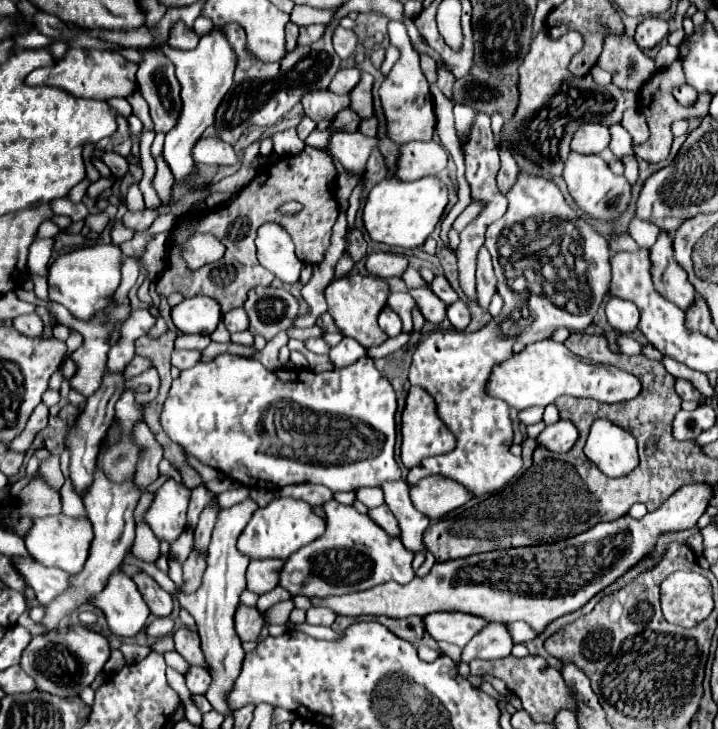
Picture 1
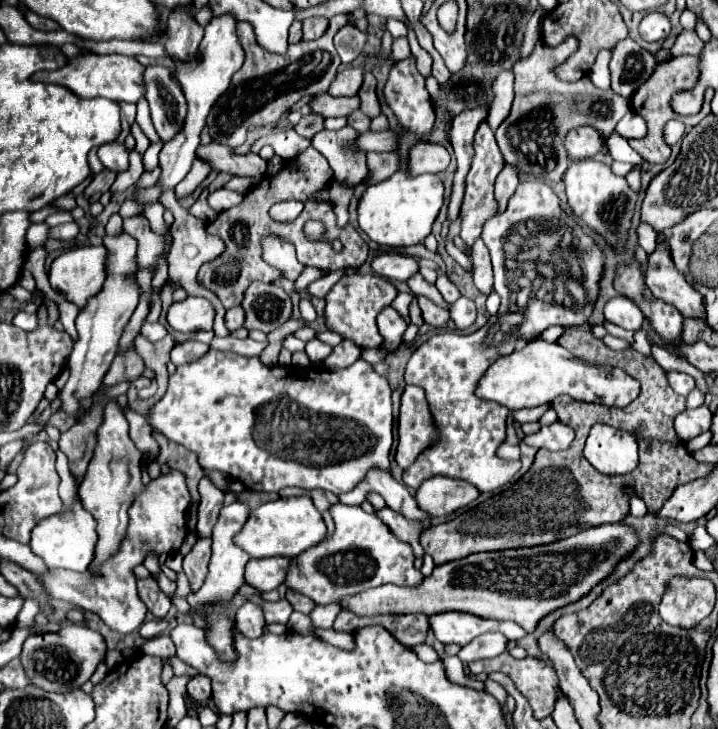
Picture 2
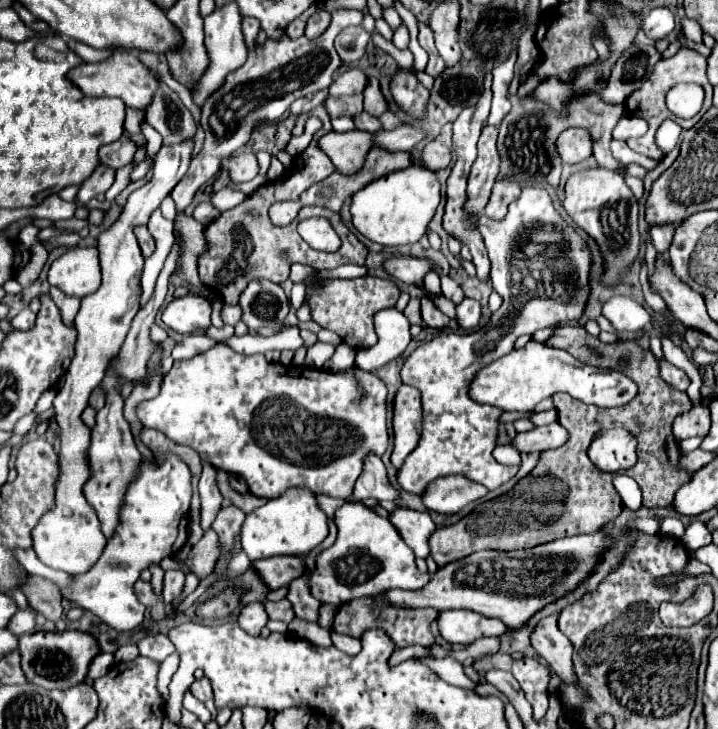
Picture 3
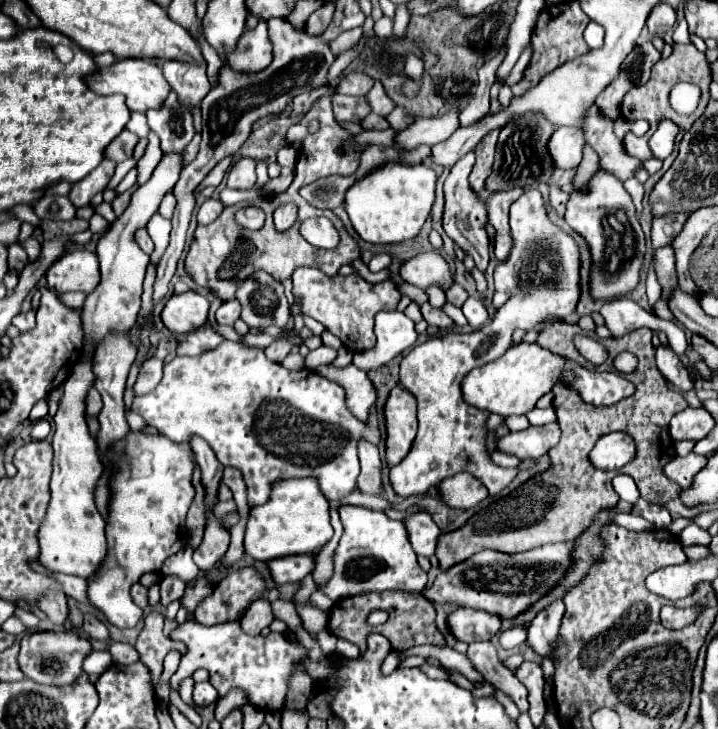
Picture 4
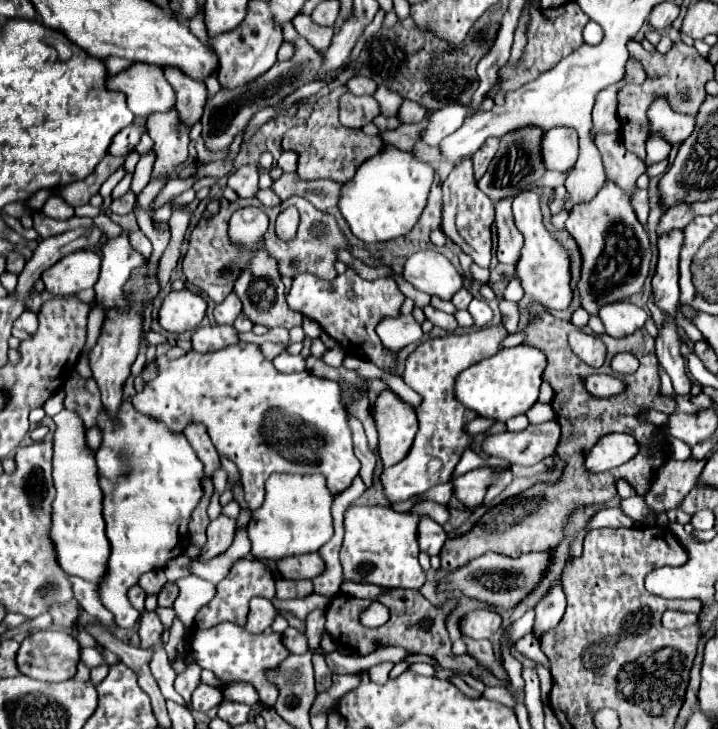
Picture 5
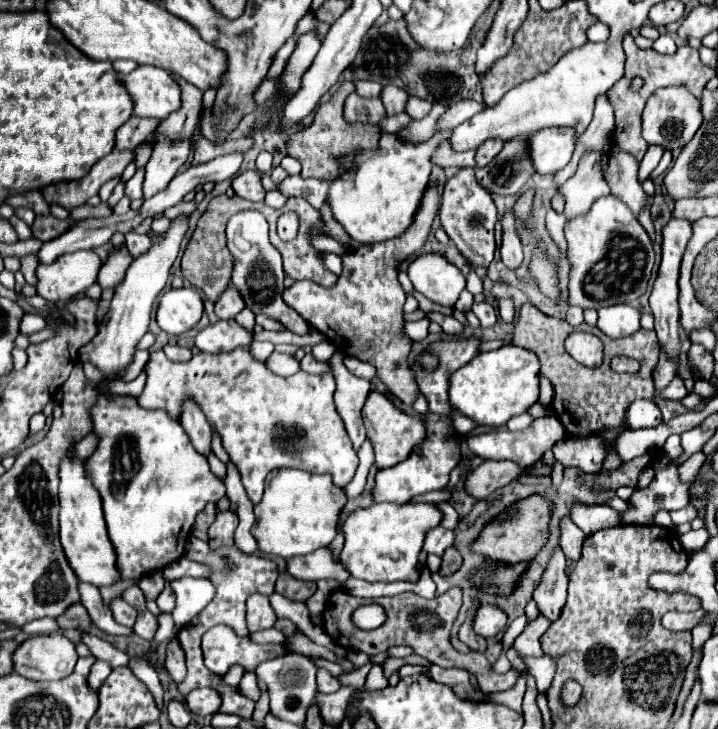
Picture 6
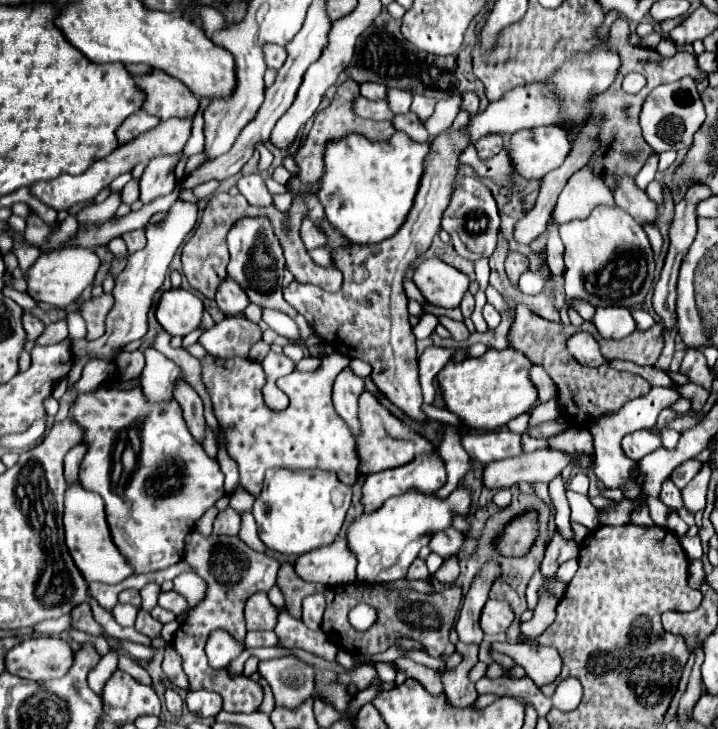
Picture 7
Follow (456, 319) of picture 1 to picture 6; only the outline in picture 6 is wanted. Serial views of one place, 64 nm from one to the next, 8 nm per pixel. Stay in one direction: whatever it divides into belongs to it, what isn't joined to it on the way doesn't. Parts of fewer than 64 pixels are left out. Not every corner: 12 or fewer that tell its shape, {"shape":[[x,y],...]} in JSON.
{"shape":[[476,302],[472,312],[482,328],[496,324],[496,308],[490,302]]}

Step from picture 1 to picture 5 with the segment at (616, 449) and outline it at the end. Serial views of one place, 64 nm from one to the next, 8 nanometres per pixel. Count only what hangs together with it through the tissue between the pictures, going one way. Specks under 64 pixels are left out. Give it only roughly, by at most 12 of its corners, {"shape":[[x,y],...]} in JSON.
{"shape":[[606,434],[584,452],[588,472],[626,464],[640,452],[628,434]]}

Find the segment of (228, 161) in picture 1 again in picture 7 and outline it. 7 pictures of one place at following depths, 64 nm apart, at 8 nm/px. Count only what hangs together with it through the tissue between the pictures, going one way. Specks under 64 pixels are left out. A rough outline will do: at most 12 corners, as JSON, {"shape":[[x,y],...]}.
{"shape":[[260,174],[238,180],[240,194],[254,206],[272,206]]}

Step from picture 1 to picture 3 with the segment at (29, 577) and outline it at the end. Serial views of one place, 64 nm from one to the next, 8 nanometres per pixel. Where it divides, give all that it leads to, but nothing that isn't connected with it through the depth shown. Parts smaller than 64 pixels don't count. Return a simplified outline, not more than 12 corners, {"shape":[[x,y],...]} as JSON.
{"shape":[[142,462],[100,560],[64,598],[118,632],[134,582],[188,538],[190,468]]}

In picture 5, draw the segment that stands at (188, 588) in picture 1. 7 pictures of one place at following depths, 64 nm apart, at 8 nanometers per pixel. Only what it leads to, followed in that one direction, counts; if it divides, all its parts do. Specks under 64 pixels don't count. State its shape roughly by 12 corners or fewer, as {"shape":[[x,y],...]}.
{"shape":[[220,514],[208,526],[202,560],[224,554],[234,540],[236,518]]}

